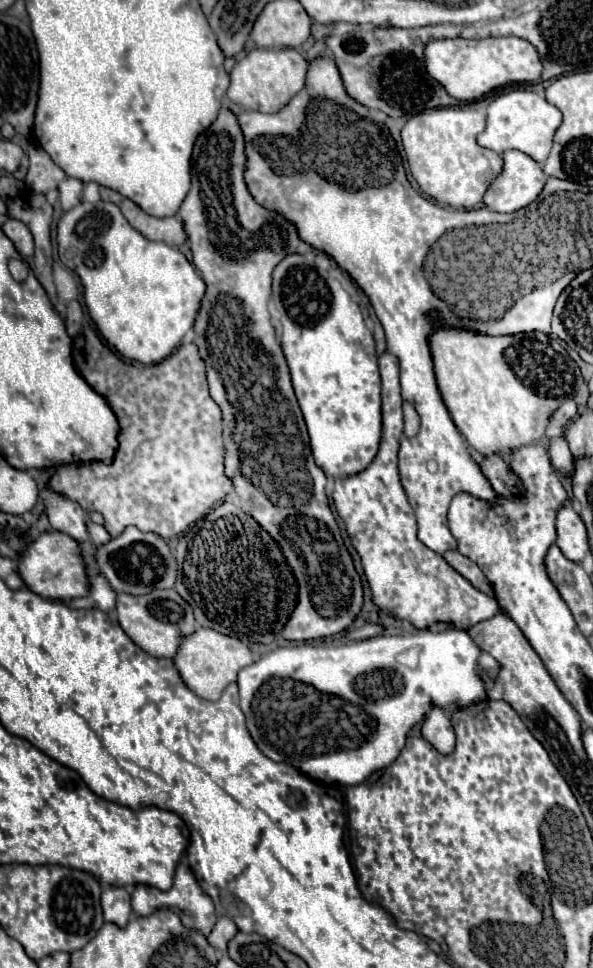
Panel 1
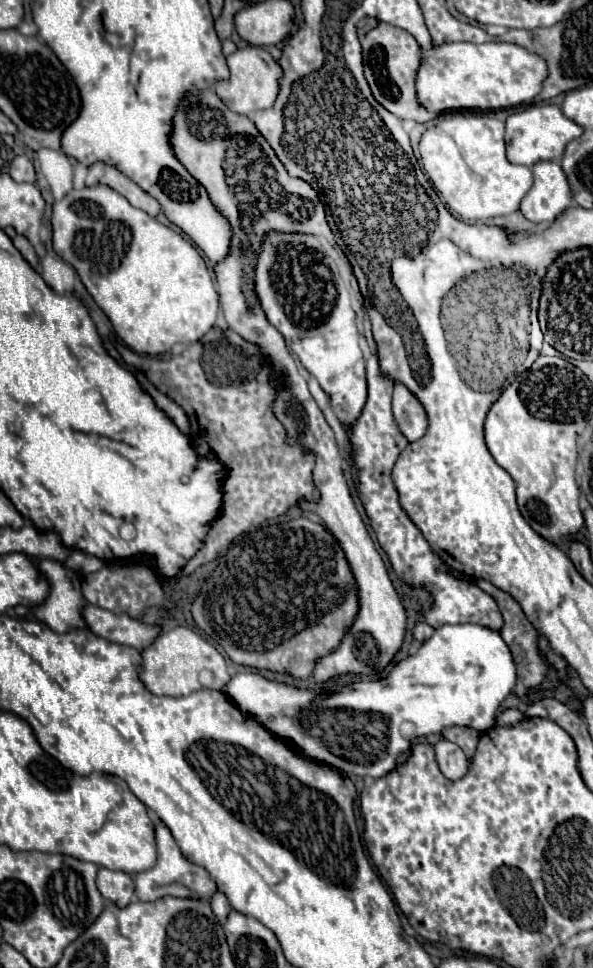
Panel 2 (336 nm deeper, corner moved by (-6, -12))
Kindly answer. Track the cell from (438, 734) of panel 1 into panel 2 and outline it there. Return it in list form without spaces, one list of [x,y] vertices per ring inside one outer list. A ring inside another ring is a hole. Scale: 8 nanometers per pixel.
[[[439,740],[435,744],[435,754],[437,754],[439,768],[447,778],[459,780],[461,776],[465,776],[469,762],[467,762],[463,750],[457,744],[453,744],[449,740]]]

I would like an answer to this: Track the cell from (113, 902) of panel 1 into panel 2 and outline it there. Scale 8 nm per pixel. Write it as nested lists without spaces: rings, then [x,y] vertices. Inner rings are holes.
[[[99,868],[97,872],[97,888],[103,898],[115,902],[117,906],[127,906],[135,898],[133,876],[119,870]]]

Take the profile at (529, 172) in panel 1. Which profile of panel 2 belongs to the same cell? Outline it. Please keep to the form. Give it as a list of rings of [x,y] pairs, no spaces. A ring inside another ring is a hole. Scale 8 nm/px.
[[[537,162],[533,166],[535,182],[521,202],[521,212],[535,224],[553,222],[571,206],[571,188],[557,162]]]

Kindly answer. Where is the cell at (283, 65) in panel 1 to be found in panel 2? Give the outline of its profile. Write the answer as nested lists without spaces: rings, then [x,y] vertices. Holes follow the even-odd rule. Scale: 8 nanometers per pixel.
[[[261,46],[241,48],[227,56],[227,66],[231,72],[229,80],[219,80],[217,84],[213,84],[213,90],[229,110],[247,116],[255,110],[273,106],[273,102],[279,94],[279,78],[283,72],[281,72],[277,60],[273,60],[273,56],[267,50],[263,50]]]

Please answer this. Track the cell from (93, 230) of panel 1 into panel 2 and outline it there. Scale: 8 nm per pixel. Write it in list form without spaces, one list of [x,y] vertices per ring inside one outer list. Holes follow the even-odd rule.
[[[95,184],[93,188],[85,186],[81,190],[71,190],[67,192],[61,200],[57,200],[53,204],[53,214],[51,214],[51,226],[53,226],[53,250],[55,254],[59,254],[67,264],[71,264],[75,268],[75,272],[79,274],[81,282],[85,284],[85,288],[89,290],[89,294],[93,296],[93,300],[99,304],[99,308],[107,314],[107,318],[111,320],[117,336],[129,346],[133,348],[135,352],[139,354],[151,354],[151,356],[157,356],[157,354],[163,354],[167,352],[173,344],[189,344],[189,342],[197,342],[199,338],[203,338],[215,324],[217,320],[217,312],[219,312],[219,294],[215,292],[215,286],[213,286],[213,280],[211,280],[211,274],[205,266],[205,260],[199,256],[199,252],[193,248],[193,244],[183,238],[177,230],[157,222],[153,216],[149,216],[147,212],[141,212],[139,208],[133,208],[125,196],[121,196],[119,192],[113,192],[113,188],[109,188],[107,184]]]

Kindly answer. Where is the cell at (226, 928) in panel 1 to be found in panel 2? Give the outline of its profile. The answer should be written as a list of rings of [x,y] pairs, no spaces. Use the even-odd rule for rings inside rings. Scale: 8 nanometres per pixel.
[[[217,890],[217,892],[213,894],[213,898],[211,898],[211,908],[213,908],[215,916],[217,916],[221,922],[225,922],[225,918],[227,918],[231,906],[229,906],[227,896],[225,896],[221,890]]]

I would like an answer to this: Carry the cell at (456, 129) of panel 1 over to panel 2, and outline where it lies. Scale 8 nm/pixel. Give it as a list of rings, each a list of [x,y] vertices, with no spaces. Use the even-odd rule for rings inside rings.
[[[459,110],[443,112],[434,123],[431,128],[425,130],[419,144],[419,152],[421,152],[421,162],[423,162],[427,178],[439,190],[439,194],[449,204],[449,208],[465,220],[485,220],[485,218],[503,216],[503,214],[511,214],[519,210],[523,196],[533,186],[533,174],[531,174],[531,168],[511,164],[507,160],[505,142],[503,142],[505,122],[474,110]]]

